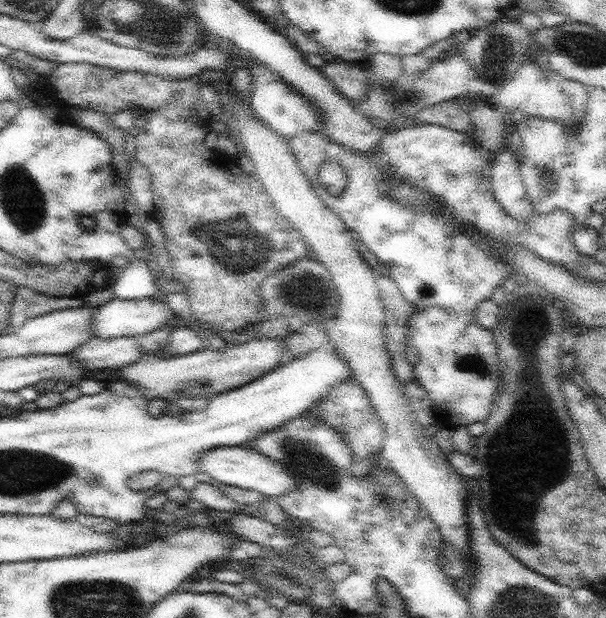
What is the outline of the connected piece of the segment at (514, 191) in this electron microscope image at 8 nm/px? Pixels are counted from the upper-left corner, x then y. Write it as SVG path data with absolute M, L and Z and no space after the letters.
M506 147L496 157L492 165L493 193L500 206L515 219L529 222L535 213L534 205L527 197L527 188L520 174L521 159Z

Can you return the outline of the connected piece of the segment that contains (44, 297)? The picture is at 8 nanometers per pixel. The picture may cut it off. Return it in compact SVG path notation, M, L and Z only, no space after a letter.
M19 286L16 289L9 330L18 330L32 317L44 316L58 309L76 308L86 304L80 297L55 297L38 291L31 287Z

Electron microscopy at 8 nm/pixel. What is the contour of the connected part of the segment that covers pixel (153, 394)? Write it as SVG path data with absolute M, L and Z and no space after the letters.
M258 338L250 339L239 345L228 345L220 351L208 347L202 348L194 354L160 358L156 355L142 355L135 364L128 365L122 370L122 376L146 395L146 401L161 399L167 405L176 404L182 397L204 397L209 400L224 395L230 390L240 389L242 386L260 379L264 374L272 372L282 364L287 351L285 339Z

